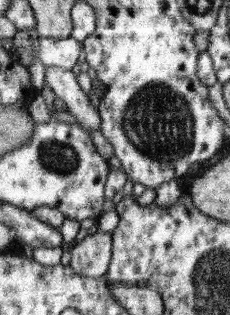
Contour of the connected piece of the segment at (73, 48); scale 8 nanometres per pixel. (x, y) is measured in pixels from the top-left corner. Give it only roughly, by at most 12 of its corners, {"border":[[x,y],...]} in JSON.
{"border":[[71,36],[39,41],[45,68],[76,71],[83,45]]}

